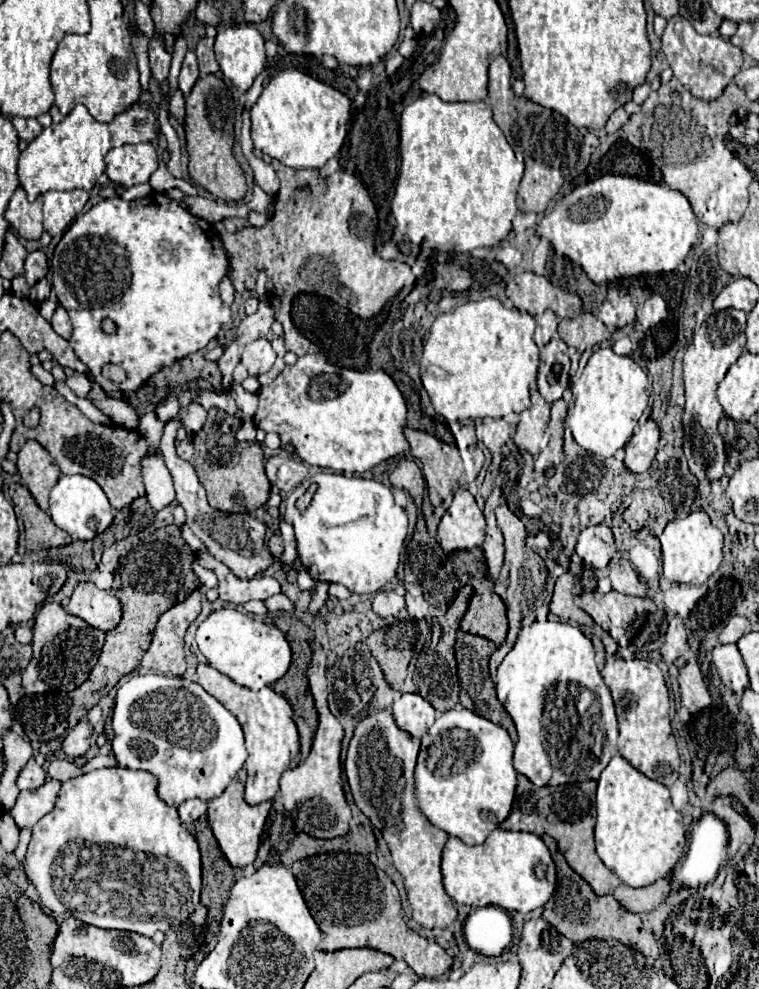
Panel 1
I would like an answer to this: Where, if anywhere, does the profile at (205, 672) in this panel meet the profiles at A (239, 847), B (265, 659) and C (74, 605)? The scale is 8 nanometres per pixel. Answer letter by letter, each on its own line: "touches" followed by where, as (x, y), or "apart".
A: touches (244, 792)
B: touches (235, 681)
C: apart

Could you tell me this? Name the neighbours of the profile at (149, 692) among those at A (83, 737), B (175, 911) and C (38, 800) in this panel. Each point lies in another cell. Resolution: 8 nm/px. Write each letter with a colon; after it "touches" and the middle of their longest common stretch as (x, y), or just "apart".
A: apart
B: touches (156, 787)
C: apart

